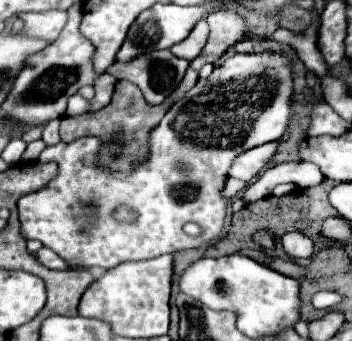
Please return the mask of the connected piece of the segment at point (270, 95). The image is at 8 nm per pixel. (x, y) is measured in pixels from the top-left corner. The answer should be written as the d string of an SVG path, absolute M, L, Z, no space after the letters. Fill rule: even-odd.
M235 54L227 58L219 68L215 68L209 78L199 78L199 82L177 104L169 108L161 124L151 132L149 160L137 170L111 174L105 172L97 162L101 148L101 142L97 138L79 138L71 144L59 142L55 146L47 146L41 152L39 162L57 162L59 174L45 188L19 198L21 234L27 240L35 238L43 242L43 246L55 250L69 264L69 268L97 266L103 270L109 270L123 262L149 260L179 250L199 248L217 240L223 232L223 222L229 206L229 200L223 196L223 188L229 178L229 168L233 160L241 152L279 140L287 132L291 120L293 92L291 58L287 54ZM119 206L131 208L137 214L135 222L117 222L113 218L113 212ZM187 222L201 224L203 236L187 236L181 230Z

